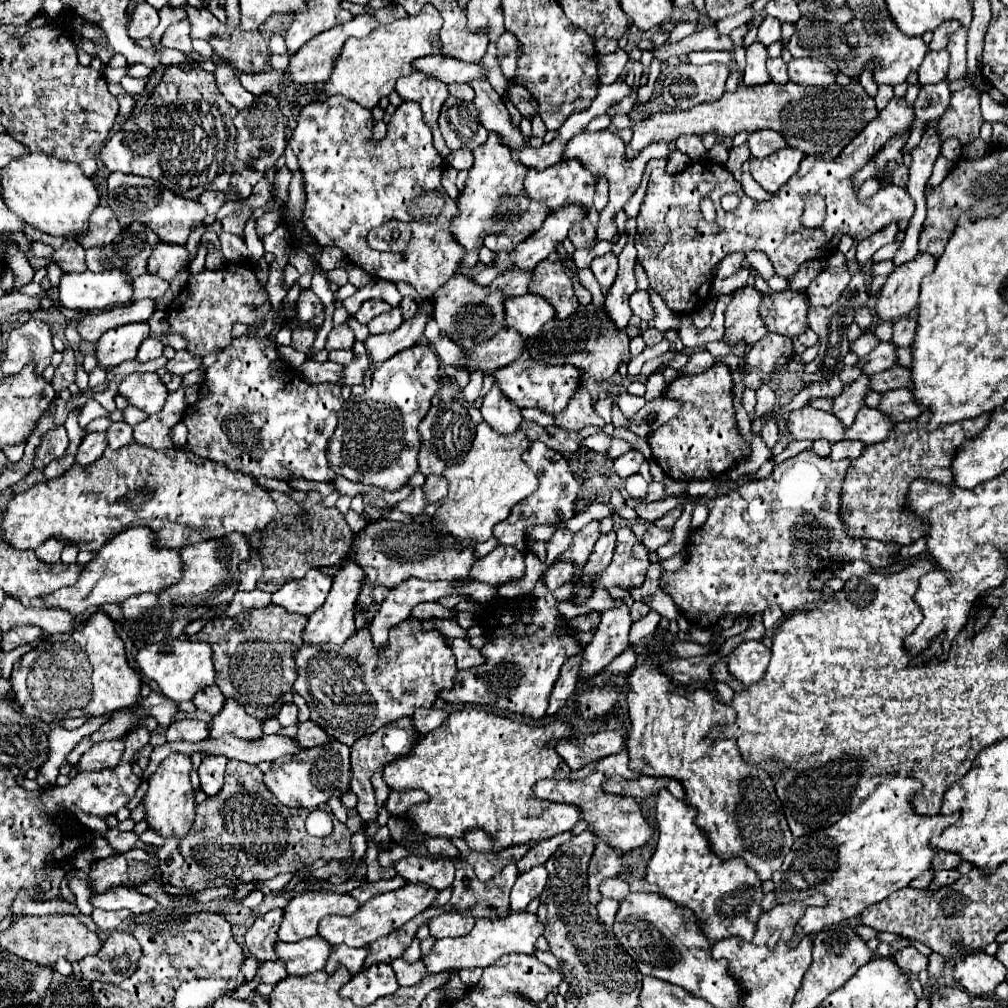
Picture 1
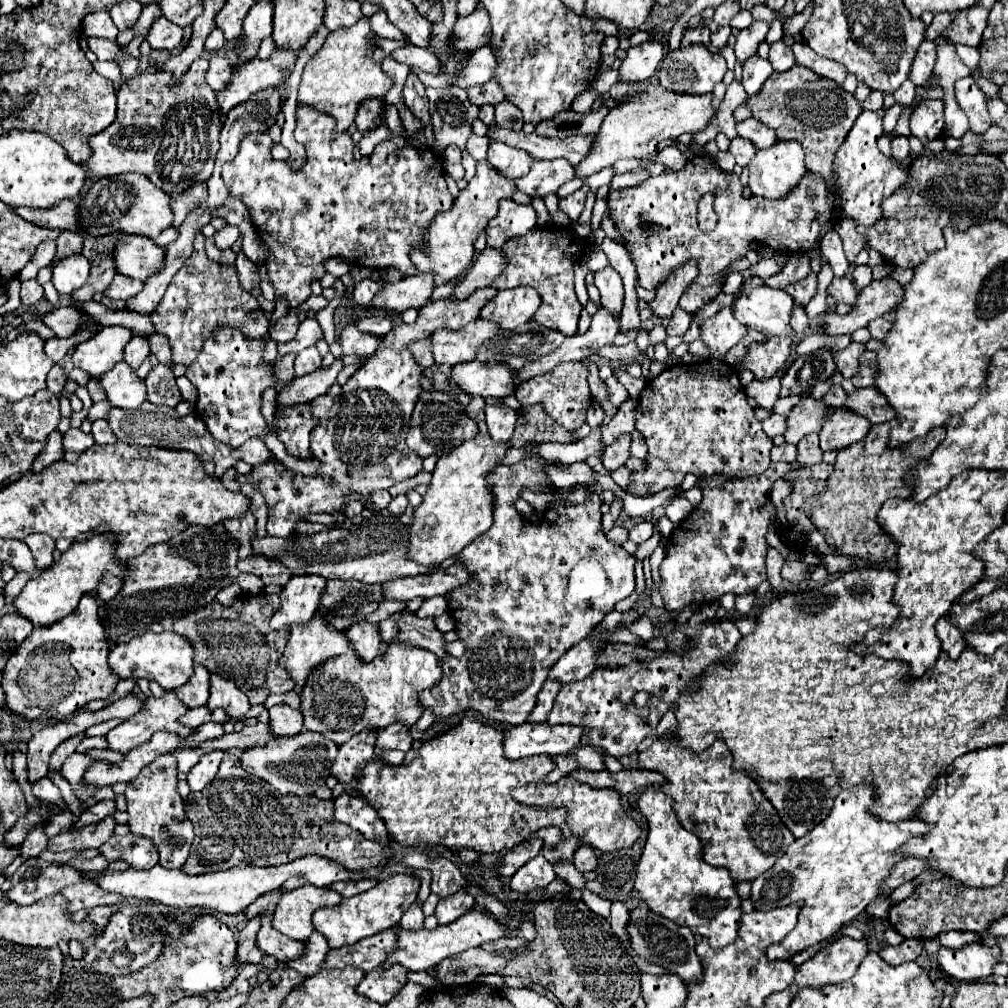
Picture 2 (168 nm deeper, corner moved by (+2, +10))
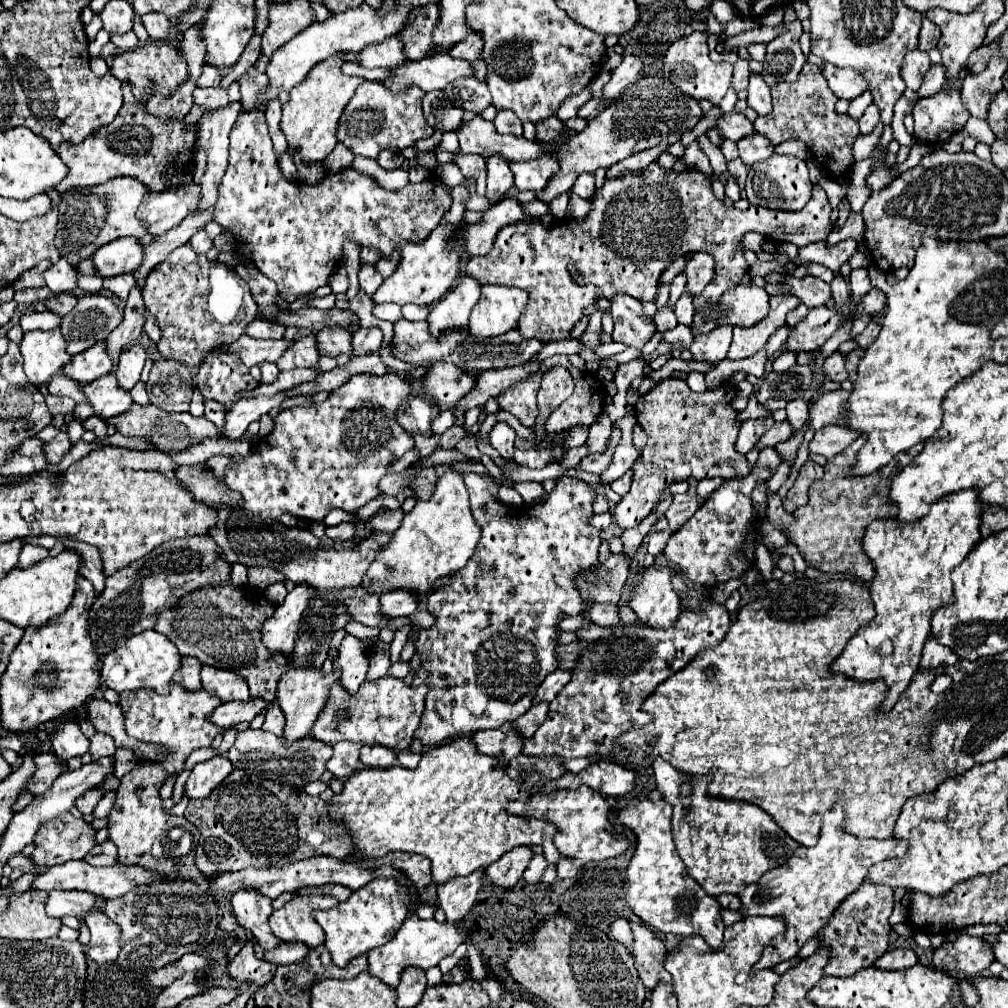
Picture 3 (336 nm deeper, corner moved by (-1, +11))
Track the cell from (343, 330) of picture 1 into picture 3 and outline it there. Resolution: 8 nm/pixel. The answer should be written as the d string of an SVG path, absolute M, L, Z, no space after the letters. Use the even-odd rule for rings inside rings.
M244 335L242 339L238 339L238 343L228 345L224 351L238 351L238 355L242 355L242 361L248 367L260 365L264 361L268 363L278 363L278 359L294 345L294 341L266 341L266 339L254 339Z

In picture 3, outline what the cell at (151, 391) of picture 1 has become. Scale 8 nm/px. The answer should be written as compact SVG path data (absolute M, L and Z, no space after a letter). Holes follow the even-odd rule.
M114 373L102 375L100 379L86 383L84 393L90 397L92 409L100 417L110 417L110 415L128 411L134 403L130 391L126 391L118 385L118 379Z

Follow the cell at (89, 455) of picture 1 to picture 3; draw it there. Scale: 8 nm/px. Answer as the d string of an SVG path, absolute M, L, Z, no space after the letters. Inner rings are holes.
M60 431L50 443L46 443L46 459L48 459L48 463L58 465L64 459L64 455L72 449L72 445L74 443L70 441L68 433L66 431Z

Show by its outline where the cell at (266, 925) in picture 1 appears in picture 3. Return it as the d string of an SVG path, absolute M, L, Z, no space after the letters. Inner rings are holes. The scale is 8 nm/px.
M256 939L246 941L242 945L240 953L230 959L226 971L230 977L234 977L238 981L252 981L258 985L266 985L272 979L276 965L268 963L264 959L258 959L254 953L254 945L256 945Z

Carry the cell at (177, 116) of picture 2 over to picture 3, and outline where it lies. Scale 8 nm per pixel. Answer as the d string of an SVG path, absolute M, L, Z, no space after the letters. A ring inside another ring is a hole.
M124 81L122 91L124 91L124 105L110 125L102 127L94 135L88 135L84 139L84 143L80 143L80 145L62 145L62 147L56 149L60 159L70 169L66 179L56 187L60 193L66 191L66 189L72 189L72 187L100 185L100 183L106 183L114 177L140 179L142 183L146 183L146 187L150 191L166 191L170 187L178 187L186 179L186 171L194 165L194 153L196 153L194 147L196 147L196 141L198 141L198 137L196 137L198 123L186 125L186 119L172 119L172 117L168 121L162 121L158 115L152 115L152 113L146 111L146 101L138 101L134 97L132 83Z

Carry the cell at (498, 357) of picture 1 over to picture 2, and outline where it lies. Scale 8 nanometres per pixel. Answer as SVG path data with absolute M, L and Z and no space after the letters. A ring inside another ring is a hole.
M481 318L473 320L471 324L459 330L437 328L429 336L433 360L437 366L455 366L471 362L475 358L475 348L489 342L497 332L497 324Z

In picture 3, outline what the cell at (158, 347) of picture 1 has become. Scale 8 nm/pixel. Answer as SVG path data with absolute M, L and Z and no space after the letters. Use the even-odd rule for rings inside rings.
M132 345L130 349L122 351L122 357L116 367L118 383L122 383L122 387L126 389L132 389L140 381L144 361L146 361L146 349L142 345Z

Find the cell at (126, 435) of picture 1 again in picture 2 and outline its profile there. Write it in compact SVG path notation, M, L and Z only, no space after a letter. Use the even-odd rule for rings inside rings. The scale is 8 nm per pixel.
M95 420L95 422L93 422L93 428L91 428L91 434L93 434L93 440L95 440L97 444L111 444L111 442L117 440L117 438L113 436L107 420Z

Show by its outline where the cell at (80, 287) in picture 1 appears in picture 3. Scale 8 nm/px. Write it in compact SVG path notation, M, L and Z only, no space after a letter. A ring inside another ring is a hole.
M60 257L46 273L44 281L52 293L70 293L78 287L78 269L68 263L68 259Z

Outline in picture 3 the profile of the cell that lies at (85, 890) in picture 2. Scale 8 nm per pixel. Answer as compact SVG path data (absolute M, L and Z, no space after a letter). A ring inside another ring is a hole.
M52 891L46 903L46 911L50 917L74 915L80 919L92 911L94 903L98 903L98 897L88 891Z

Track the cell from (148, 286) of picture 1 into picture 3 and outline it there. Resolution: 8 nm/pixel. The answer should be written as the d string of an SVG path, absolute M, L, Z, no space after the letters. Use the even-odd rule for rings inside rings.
M116 275L110 279L104 279L104 289L116 295L120 301L128 299L128 291L134 287L134 275Z

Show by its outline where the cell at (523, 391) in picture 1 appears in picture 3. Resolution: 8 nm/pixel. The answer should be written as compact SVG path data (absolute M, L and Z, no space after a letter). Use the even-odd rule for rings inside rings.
M450 361L434 363L424 375L424 393L434 397L436 403L448 407L454 407L458 399L466 397L474 387L476 377Z

